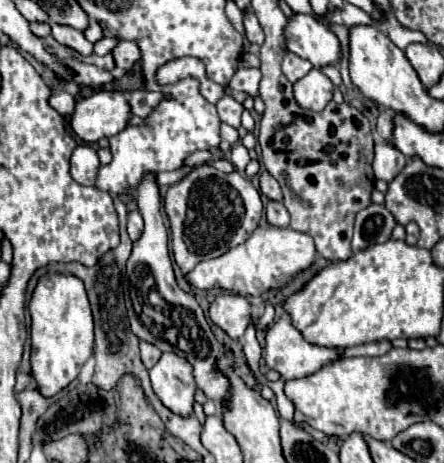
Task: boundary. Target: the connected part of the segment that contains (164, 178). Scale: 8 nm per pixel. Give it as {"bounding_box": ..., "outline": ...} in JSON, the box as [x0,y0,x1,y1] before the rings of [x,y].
{"bounding_box":[157,168,193,186],"outline":[[[179,168],[179,170],[173,170],[173,172],[161,172],[161,174],[157,174],[157,182],[161,184],[161,186],[173,186],[173,184],[177,184],[185,174],[189,174],[193,168]]]}

